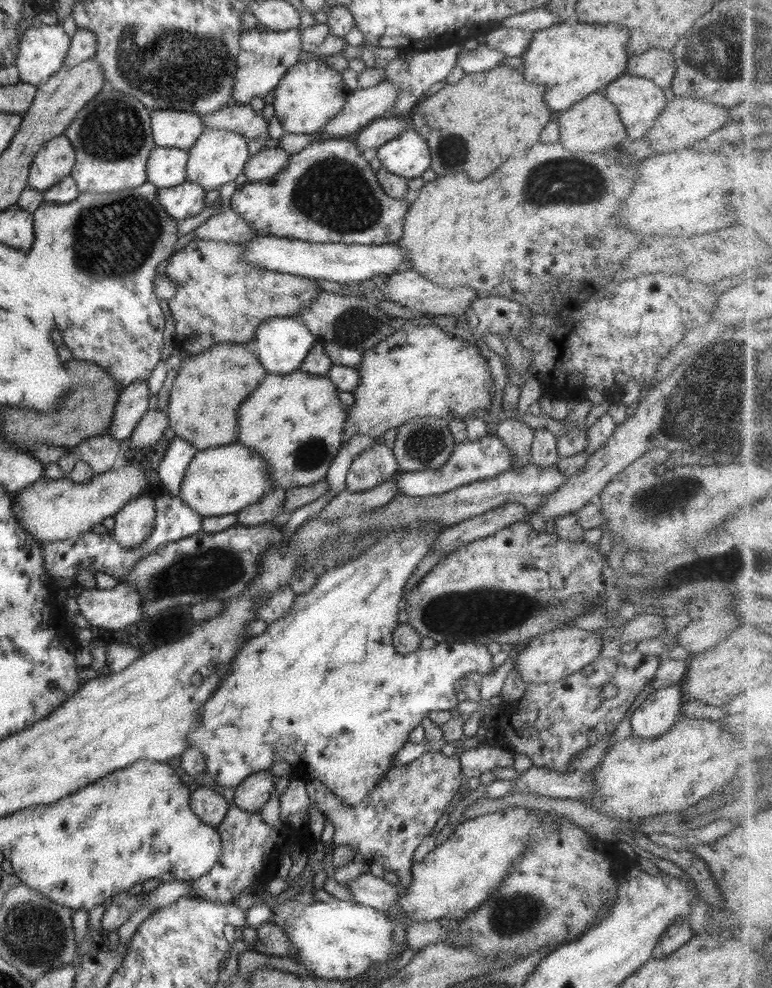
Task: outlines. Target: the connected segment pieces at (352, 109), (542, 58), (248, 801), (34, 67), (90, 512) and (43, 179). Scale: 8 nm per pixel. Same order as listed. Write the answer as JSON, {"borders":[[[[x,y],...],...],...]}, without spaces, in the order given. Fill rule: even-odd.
{"borders":[[[[389,80],[366,89],[356,88],[347,96],[342,110],[328,120],[319,130],[319,134],[336,136],[354,134],[369,123],[386,115],[395,103],[399,86],[393,86]]],[[[562,22],[533,34],[528,50],[521,54],[521,70],[526,80],[546,85],[544,102],[552,110],[563,112],[626,73],[628,42],[630,32],[620,25],[579,22],[572,26]]],[[[270,769],[248,775],[234,788],[233,804],[248,812],[259,812],[270,800],[277,778]]],[[[38,24],[26,29],[15,60],[19,80],[34,86],[46,82],[63,66],[70,40],[60,24]]],[[[128,462],[119,470],[94,474],[90,483],[79,484],[66,478],[38,480],[30,488],[13,494],[13,513],[26,533],[40,543],[78,539],[82,533],[92,531],[96,524],[114,517],[128,502],[140,497],[150,487],[147,477],[150,470],[150,466],[143,468],[142,462]]],[[[66,136],[45,141],[35,154],[27,176],[28,187],[45,191],[70,176],[75,165],[75,150]]]]}

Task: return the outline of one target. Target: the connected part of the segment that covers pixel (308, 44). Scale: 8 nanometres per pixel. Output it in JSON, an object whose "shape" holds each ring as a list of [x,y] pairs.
{"shape":[[[318,24],[308,28],[299,29],[302,51],[309,52],[321,57],[330,57],[335,54],[342,54],[348,46],[345,38],[332,34],[327,24]]]}

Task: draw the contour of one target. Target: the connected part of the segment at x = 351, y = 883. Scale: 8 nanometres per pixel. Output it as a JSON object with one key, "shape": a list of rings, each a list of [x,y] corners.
{"shape":[[[366,871],[358,874],[354,880],[349,880],[345,885],[354,896],[354,902],[362,906],[371,906],[376,910],[387,912],[396,902],[400,885],[390,884],[383,878],[372,875]]]}

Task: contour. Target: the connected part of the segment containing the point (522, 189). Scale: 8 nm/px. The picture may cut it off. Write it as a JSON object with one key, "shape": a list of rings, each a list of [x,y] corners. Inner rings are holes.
{"shape":[[[536,144],[524,156],[508,158],[508,162],[504,162],[492,176],[488,176],[482,182],[472,182],[465,172],[450,174],[450,176],[444,176],[444,178],[437,176],[434,180],[425,182],[420,188],[418,198],[409,204],[407,213],[403,218],[402,236],[396,243],[402,246],[402,249],[406,248],[406,251],[408,251],[409,267],[440,288],[468,285],[477,290],[480,297],[507,298],[529,308],[535,314],[549,316],[550,318],[568,315],[573,310],[582,307],[584,302],[595,295],[602,287],[608,286],[611,278],[620,270],[622,263],[628,259],[634,249],[649,242],[646,238],[642,238],[644,234],[629,230],[627,224],[622,224],[623,220],[618,216],[620,202],[622,202],[622,198],[628,196],[628,192],[634,184],[634,178],[637,177],[639,162],[640,160],[624,155],[616,148],[600,152],[588,152],[586,150],[572,152],[562,148],[560,144],[550,144],[550,146],[548,144]]]}

